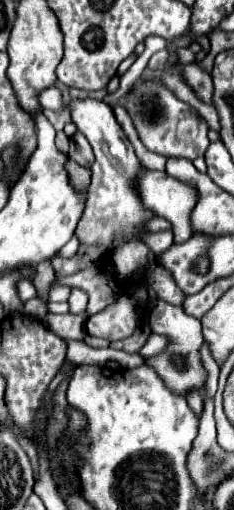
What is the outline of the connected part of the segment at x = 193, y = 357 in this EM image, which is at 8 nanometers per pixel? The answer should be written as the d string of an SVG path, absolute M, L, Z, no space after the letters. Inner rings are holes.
M151 303L149 325L151 325L153 333L169 337L169 347L161 355L149 357L145 363L151 365L159 373L159 377L163 377L165 383L173 391L177 391L177 395L187 395L187 391L191 391L191 389L201 389L207 379L207 373L203 369L201 357L199 357L199 347L203 345L201 321L187 315L183 311L183 307L175 307L169 303Z

